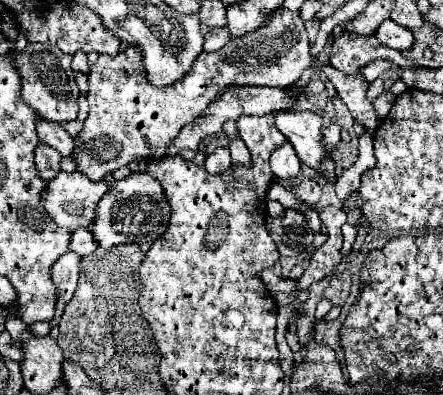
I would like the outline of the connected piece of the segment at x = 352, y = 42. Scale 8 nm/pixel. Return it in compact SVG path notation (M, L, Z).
M341 33L341 37L335 37L331 43L329 65L345 75L359 73L359 69L373 59L391 59L401 67L405 67L407 63L407 59L401 53L381 45L381 41L375 35L349 37L349 33Z

